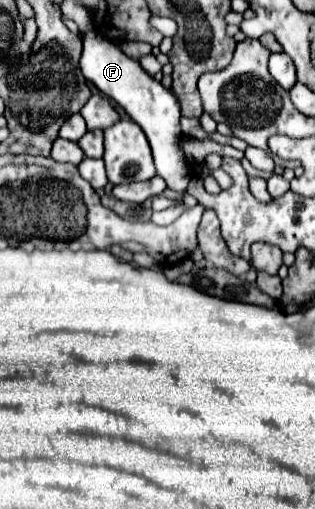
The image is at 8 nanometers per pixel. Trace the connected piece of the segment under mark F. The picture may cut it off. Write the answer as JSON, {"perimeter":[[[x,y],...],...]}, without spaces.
{"perimeter":[[[89,31],[87,35],[83,35],[83,55],[79,67],[87,81],[91,81],[103,95],[113,99],[117,105],[121,105],[127,115],[143,129],[153,151],[157,175],[165,179],[171,191],[183,193],[191,181],[191,169],[187,167],[187,159],[183,159],[183,151],[179,151],[181,109],[175,95],[167,91],[159,81],[155,81],[149,73],[145,73],[139,61],[127,57],[115,43],[107,41],[97,31]]]}

